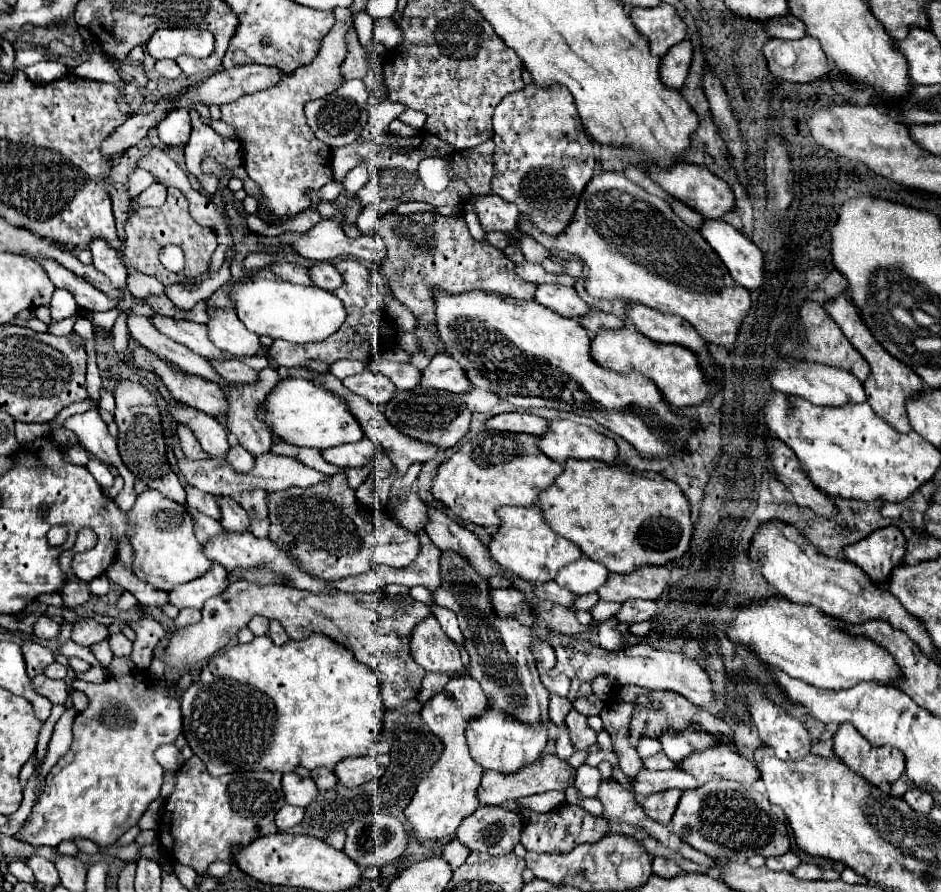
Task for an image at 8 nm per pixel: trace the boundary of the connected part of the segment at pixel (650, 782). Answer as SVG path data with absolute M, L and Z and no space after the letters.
M643 768L633 778L631 786L639 798L645 798L647 794L655 794L657 790L669 790L669 786L679 790L689 790L689 788L697 788L699 784L695 782L695 778L689 778L689 774L681 774L681 770L655 772Z

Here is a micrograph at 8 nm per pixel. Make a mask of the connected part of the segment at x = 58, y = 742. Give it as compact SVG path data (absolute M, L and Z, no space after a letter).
M70 707L66 709L61 718L57 720L57 724L55 724L55 730L53 730L53 736L51 736L51 742L49 742L49 750L47 750L47 758L45 758L43 768L41 768L41 784L45 782L45 776L47 776L49 768L69 750L71 724L73 724L75 714L77 714L77 711Z

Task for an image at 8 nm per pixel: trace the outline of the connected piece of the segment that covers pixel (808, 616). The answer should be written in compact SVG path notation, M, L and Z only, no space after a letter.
M769 596L763 602L739 606L735 620L727 628L727 636L731 642L749 648L765 664L819 688L847 690L863 680L889 684L899 678L897 664L887 650L875 642L865 642L865 638L853 638L841 632L835 620L819 608L793 604L785 596Z

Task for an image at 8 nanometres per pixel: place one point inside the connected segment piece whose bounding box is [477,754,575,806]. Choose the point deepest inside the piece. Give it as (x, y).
(549, 772)

